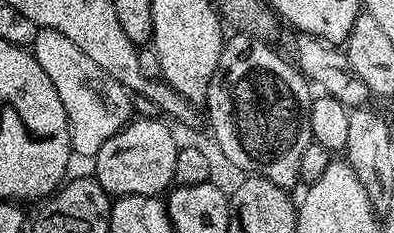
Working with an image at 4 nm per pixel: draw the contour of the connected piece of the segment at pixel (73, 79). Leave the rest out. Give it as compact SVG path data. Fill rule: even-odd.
M40 28L33 51L37 62L41 62L41 70L45 70L45 74L49 74L49 82L53 82L57 95L61 97L61 106L65 106L72 153L76 157L95 157L99 152L99 147L109 138L113 138L113 134L120 132L132 119L132 93L110 78L100 79L98 92L87 81L87 68L89 70L95 68L93 58L89 58L89 54L77 50L77 46L73 46L73 42L69 42L69 38L65 38L65 34L57 34L57 30Z

